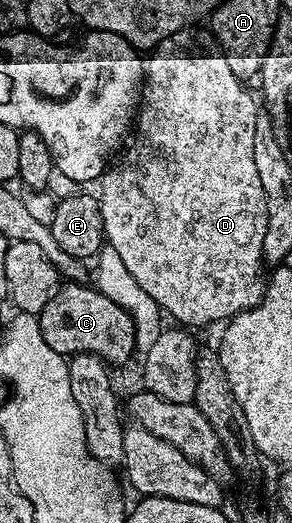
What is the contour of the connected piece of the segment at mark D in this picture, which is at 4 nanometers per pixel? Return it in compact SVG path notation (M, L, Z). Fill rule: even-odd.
M186 26L180 28L175 34L171 34L162 42L152 49L151 55L145 60L145 78L143 81L143 91L141 99L139 101L139 111L135 116L135 131L132 133L133 145L129 149L124 149L125 157L112 166L106 167L105 172L101 175L99 181L99 199L101 202L101 213L103 214L103 226L105 227L105 239L107 244L113 247L120 258L123 258L124 265L127 266L128 273L135 278L136 282L139 282L139 286L143 288L155 300L158 306L161 308L162 313L174 316L176 323L181 326L188 326L190 329L201 328L204 324L217 324L222 322L228 322L233 317L245 312L248 308L253 308L260 300L265 296L265 286L267 283L266 273L261 273L263 269L263 234L267 234L267 206L265 205L265 195L263 194L263 182L259 182L259 170L255 170L255 122L259 115L259 104L253 101L253 96L248 92L246 85L235 74L231 74L231 66L227 66L227 58L221 52L221 49L217 47L217 39L213 36L212 31L208 27L205 28L193 28L194 26Z

